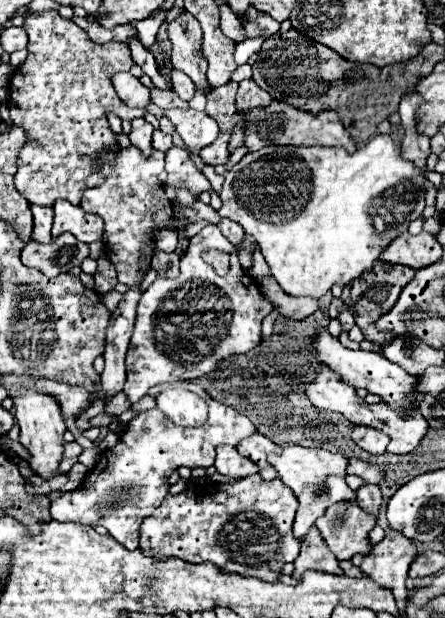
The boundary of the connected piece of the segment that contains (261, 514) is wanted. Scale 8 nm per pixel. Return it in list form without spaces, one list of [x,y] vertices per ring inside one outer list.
[[[260,474],[236,480],[234,484],[204,484],[188,486],[178,496],[168,494],[150,518],[142,522],[140,550],[152,558],[180,558],[190,564],[212,562],[220,572],[240,574],[244,578],[258,578],[276,584],[286,562],[294,562],[300,552],[300,540],[292,534],[292,522],[296,514],[296,498],[278,478],[264,480]]]

